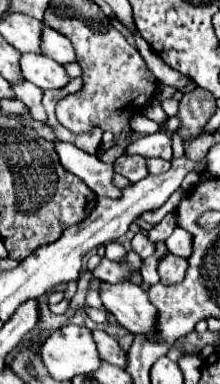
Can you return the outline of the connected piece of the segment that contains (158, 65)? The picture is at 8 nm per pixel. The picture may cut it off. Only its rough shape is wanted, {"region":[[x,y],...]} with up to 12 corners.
{"region":[[136,29],[132,37],[160,83],[182,91],[186,75],[174,71],[150,49]]}

